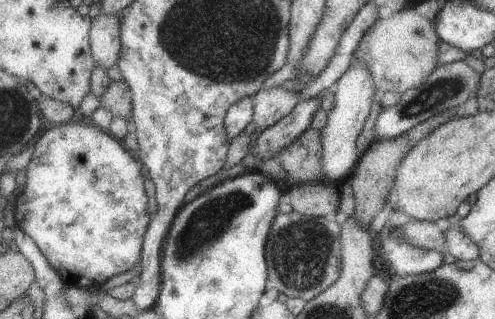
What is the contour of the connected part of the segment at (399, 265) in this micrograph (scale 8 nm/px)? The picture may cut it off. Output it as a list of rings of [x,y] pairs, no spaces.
[[[394,226],[381,232],[380,242],[377,254],[393,276],[429,273],[443,264],[442,253],[405,243]]]

